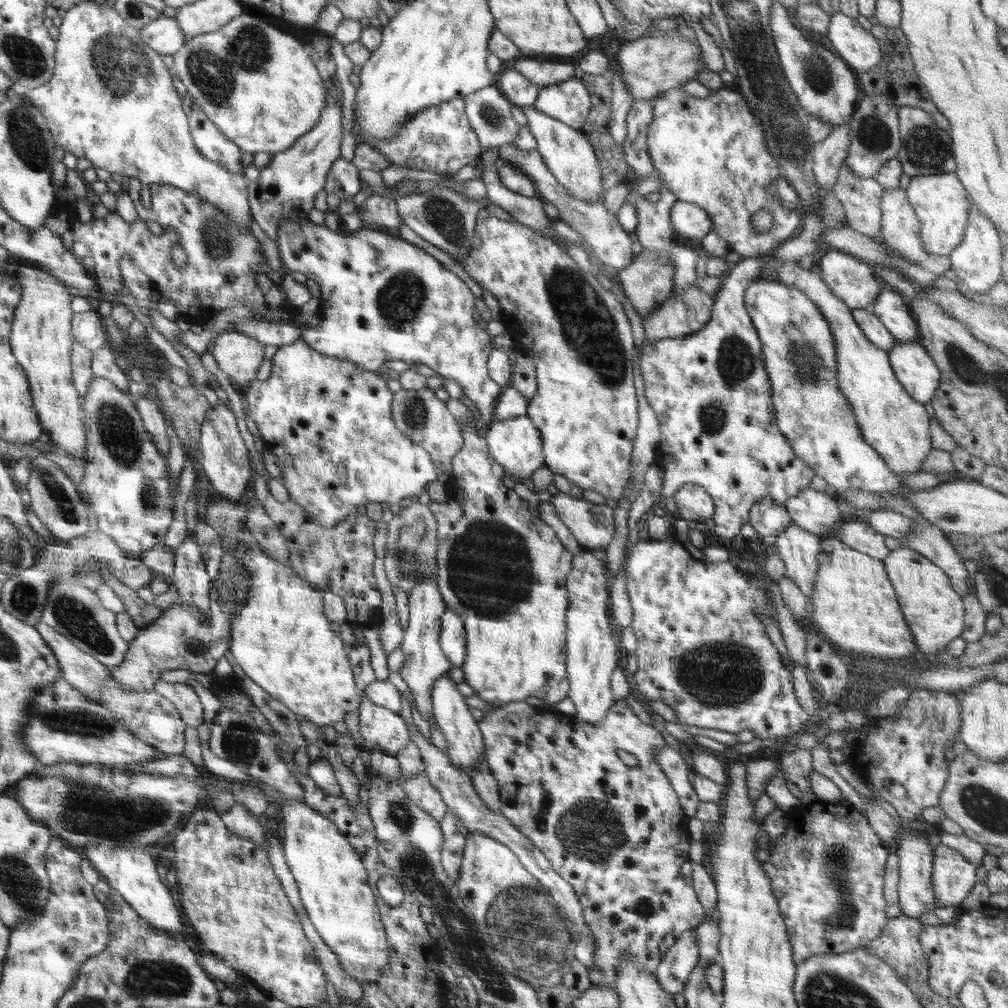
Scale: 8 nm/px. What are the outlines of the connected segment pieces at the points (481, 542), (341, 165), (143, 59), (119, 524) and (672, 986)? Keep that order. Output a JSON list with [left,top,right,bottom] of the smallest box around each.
[[427,417,573,706],[324,158,361,200],[22,1,253,231],[78,376,179,558],[654,929,698,993]]

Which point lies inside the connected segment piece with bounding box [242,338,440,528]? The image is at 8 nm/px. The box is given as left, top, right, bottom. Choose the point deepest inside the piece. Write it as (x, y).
(330, 422)

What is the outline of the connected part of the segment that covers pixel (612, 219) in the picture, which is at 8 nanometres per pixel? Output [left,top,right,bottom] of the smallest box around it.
[500,144,632,271]

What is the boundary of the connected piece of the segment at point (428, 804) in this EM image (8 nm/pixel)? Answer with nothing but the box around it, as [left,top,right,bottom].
[402,772,447,822]

